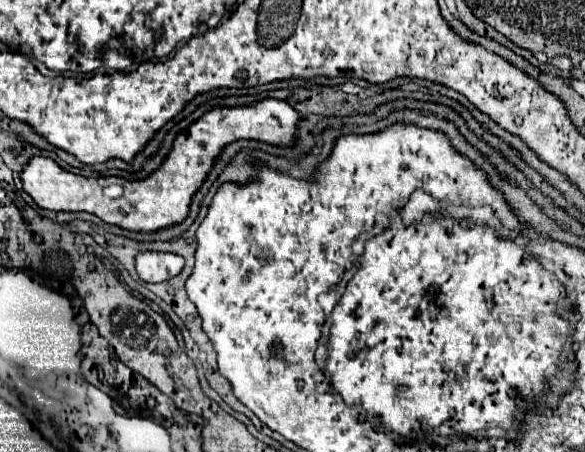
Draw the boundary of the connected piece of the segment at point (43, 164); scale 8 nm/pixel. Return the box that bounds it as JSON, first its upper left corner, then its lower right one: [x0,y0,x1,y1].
[21,98,297,232]

